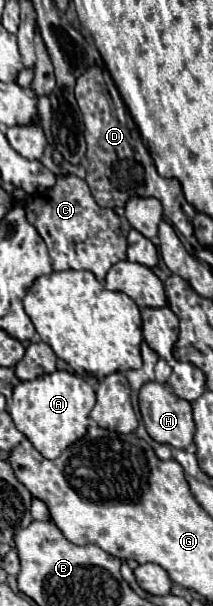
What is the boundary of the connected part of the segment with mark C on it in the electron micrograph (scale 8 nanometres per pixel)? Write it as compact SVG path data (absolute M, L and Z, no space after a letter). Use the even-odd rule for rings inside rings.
M67 175L57 177L55 187L31 195L25 203L25 213L29 223L47 243L49 255L53 259L53 271L65 269L85 269L91 271L99 283L105 283L107 271L127 259L127 233L131 229L125 217L119 217L113 209L99 207L91 197L85 181Z

